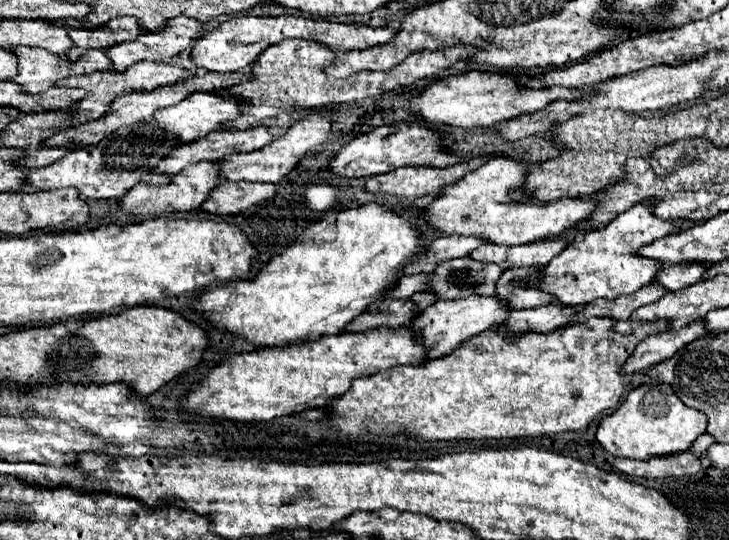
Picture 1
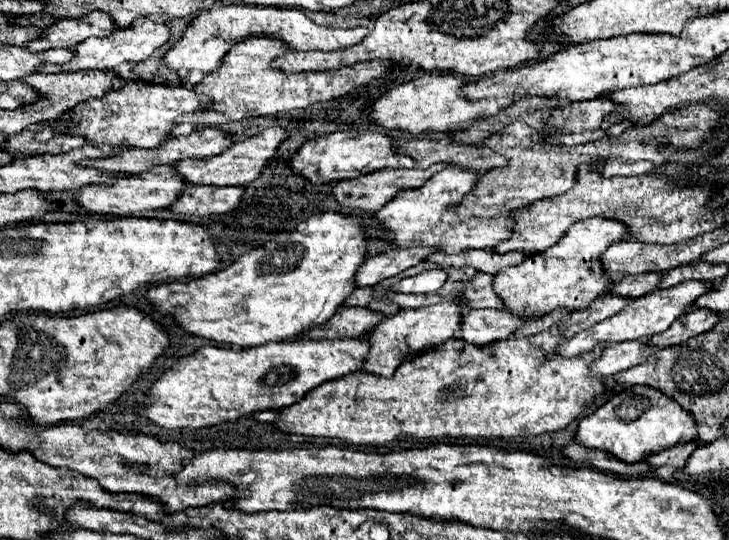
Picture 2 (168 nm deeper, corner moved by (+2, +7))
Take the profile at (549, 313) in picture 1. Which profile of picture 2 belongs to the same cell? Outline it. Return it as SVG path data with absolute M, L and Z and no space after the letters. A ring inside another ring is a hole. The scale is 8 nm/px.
M467 310L461 316L461 330L455 338L461 338L467 344L473 346L487 346L493 340L503 340L503 338L511 338L513 332L525 324L525 318L509 314L509 310Z

